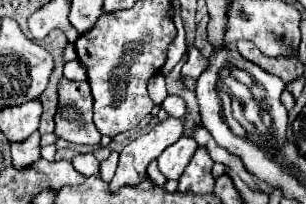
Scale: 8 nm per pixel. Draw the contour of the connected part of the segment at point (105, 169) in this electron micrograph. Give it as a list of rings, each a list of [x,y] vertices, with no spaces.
[[[111,151],[109,159],[101,163],[99,177],[101,177],[103,181],[111,181],[111,177],[115,175],[115,169],[117,169],[117,161],[119,161],[119,153],[117,153],[117,151]]]

